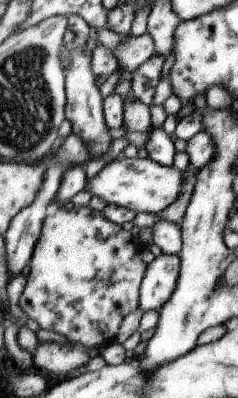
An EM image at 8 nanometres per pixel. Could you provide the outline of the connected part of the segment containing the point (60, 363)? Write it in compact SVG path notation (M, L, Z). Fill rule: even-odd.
M57 343L40 344L32 355L33 370L43 373L57 373L65 376L69 371L86 365L90 360L87 348L79 346L60 345Z

